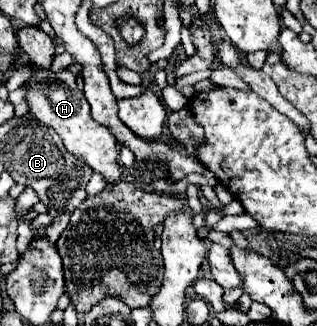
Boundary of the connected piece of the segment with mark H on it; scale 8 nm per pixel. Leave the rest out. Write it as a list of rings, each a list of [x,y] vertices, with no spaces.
[[[39,68],[35,82],[31,80],[27,84],[29,84],[29,90],[27,90],[25,100],[31,108],[31,112],[45,126],[53,128],[61,136],[67,152],[81,158],[93,172],[101,174],[107,180],[107,184],[115,184],[123,176],[123,170],[119,166],[119,142],[115,140],[115,136],[111,134],[109,128],[97,124],[91,118],[89,104],[83,96],[83,92],[77,88],[73,74],[69,70],[51,72],[51,70]]]

